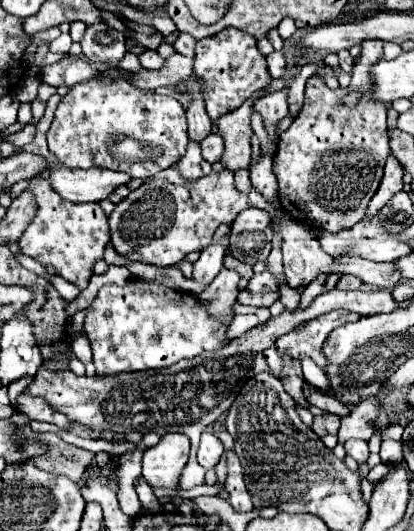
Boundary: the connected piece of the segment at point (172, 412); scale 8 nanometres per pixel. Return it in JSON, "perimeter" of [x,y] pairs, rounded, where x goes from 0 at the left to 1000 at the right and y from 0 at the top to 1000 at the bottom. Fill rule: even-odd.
{"perimeter":[[[797,546],[768,557],[744,584],[715,580],[705,591],[691,584],[686,591],[657,599],[638,614],[618,614],[594,629],[565,637],[546,655],[483,667],[478,674],[440,678],[425,689],[406,689],[391,697],[348,697],[348,701],[309,701],[309,704],[271,704],[271,708],[184,708],[169,697],[111,697],[97,689],[82,716],[68,723],[72,746],[97,746],[130,765],[145,780],[159,780],[174,795],[208,802],[242,802],[266,814],[372,814],[396,821],[406,814],[449,817],[464,829],[464,851],[478,847],[483,817],[502,798],[522,795],[531,780],[551,776],[565,750],[585,734],[589,719],[614,712],[628,701],[657,704],[643,689],[638,659],[647,659],[662,640],[691,625],[705,625],[725,606],[768,599],[773,591],[802,584],[850,584],[874,595],[947,588],[961,580],[961,569],[947,561],[942,546]]]}

